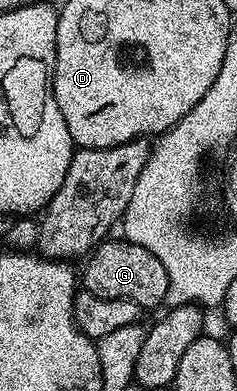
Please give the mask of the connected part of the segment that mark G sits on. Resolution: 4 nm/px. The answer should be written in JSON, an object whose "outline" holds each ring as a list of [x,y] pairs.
{"outline":[[[107,239],[95,244],[88,260],[86,270],[80,273],[80,281],[85,292],[100,295],[100,299],[124,299],[142,306],[143,310],[154,309],[162,300],[170,297],[170,280],[164,263],[144,247],[125,239]]]}

